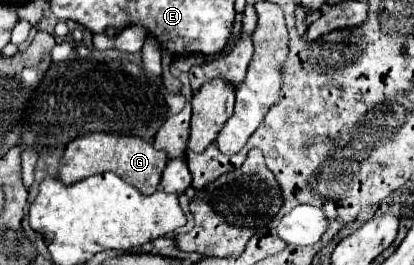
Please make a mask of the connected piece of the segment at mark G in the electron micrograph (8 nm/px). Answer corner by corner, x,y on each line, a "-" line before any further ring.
93,132
75,138
73,142
67,144
59,166
59,180
63,180
65,184
73,184
77,180
83,180
99,172
115,172
119,178
135,186
141,194
153,194
159,186
165,164
167,164
167,154
163,150
157,150
151,142
139,136

